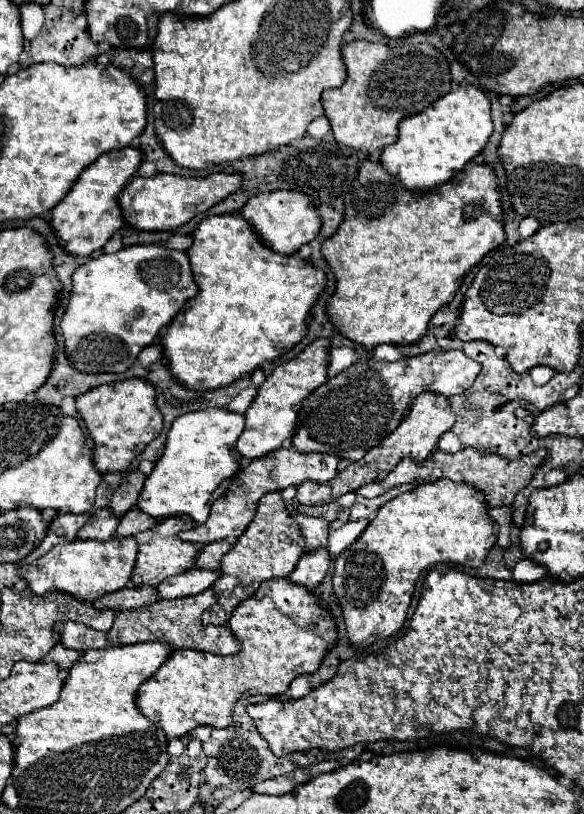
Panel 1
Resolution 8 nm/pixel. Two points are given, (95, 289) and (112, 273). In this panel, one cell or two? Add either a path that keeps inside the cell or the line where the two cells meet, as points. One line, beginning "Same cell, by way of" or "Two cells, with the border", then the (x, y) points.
Same cell, by way of (104, 282)

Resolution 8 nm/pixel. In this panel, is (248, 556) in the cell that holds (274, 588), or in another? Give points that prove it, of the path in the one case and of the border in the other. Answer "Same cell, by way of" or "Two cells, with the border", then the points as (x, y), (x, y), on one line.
Two cells, with the border (227, 625), (239, 603), (242, 603), (245, 599), (250, 599), (265, 581), (277, 577), (288, 578)

